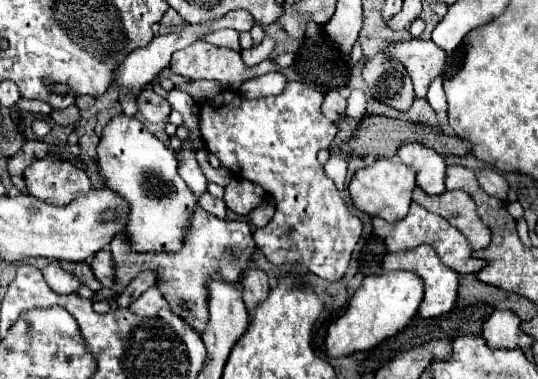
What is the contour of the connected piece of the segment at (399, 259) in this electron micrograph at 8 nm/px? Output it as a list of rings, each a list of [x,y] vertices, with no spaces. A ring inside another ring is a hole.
[[[419,245],[413,249],[405,249],[399,253],[387,253],[383,259],[383,269],[385,271],[393,271],[393,269],[407,269],[407,271],[415,271],[423,283],[425,283],[425,297],[423,303],[419,307],[419,315],[421,317],[437,317],[443,315],[447,311],[451,311],[455,307],[457,301],[457,289],[459,289],[459,275],[457,271],[449,269],[437,255],[437,251],[431,245]]]

